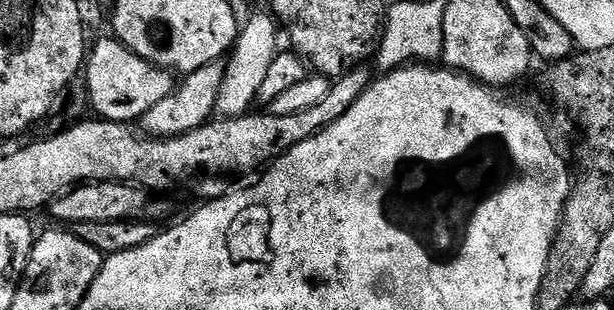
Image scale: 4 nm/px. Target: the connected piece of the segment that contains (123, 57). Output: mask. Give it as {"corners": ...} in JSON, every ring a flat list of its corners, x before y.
{"corners":[[116,39,101,41,90,48,83,76,89,88,89,105,98,118,122,123,136,122,155,103,167,99,175,88,175,77,168,69,161,69,147,59,132,53,127,46]]}

